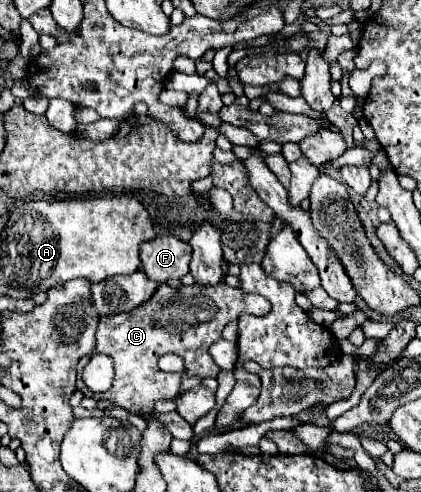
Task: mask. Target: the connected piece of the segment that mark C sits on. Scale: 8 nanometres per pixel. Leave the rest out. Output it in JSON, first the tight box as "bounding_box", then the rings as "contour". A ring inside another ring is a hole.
{"bounding_box":[75,283,271,413],"contour":[[[165,283],[159,285],[155,295],[139,305],[135,311],[123,313],[123,315],[103,315],[99,319],[97,327],[97,341],[95,341],[95,353],[105,353],[113,357],[115,361],[115,379],[109,391],[105,393],[91,393],[81,379],[81,371],[85,363],[91,359],[91,355],[85,355],[79,359],[75,371],[77,371],[77,389],[85,397],[93,397],[97,401],[107,399],[121,409],[129,413],[151,413],[155,407],[155,401],[161,399],[175,399],[179,395],[181,387],[181,375],[177,373],[163,373],[157,367],[157,359],[165,353],[181,355],[185,361],[187,375],[195,377],[217,377],[219,367],[209,355],[209,345],[221,339],[221,331],[229,321],[235,321],[241,313],[251,315],[267,315],[271,309],[271,303],[267,303],[261,295],[251,295],[243,291],[235,291],[233,287],[225,283],[217,283],[215,287],[201,287],[199,293],[189,293],[185,289],[173,289]]]}

